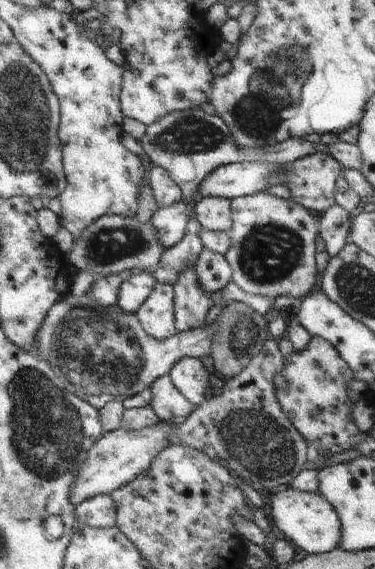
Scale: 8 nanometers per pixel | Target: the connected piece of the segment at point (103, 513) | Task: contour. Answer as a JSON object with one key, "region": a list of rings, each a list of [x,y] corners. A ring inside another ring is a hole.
{"region":[[[96,496],[80,506],[76,506],[76,516],[80,526],[90,526],[98,530],[110,530],[118,526],[118,502],[112,496]]]}

